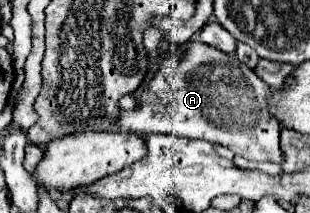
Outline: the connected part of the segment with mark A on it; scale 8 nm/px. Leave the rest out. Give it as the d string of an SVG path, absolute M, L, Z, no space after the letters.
M200 41L186 43L184 51L178 59L170 53L162 57L160 67L150 79L148 87L142 91L138 99L138 107L132 111L122 111L114 125L118 131L132 131L132 133L168 133L176 137L188 139L202 139L210 141L212 145L222 145L242 155L250 161L270 161L270 163L284 163L284 153L280 149L280 123L268 111L268 99L272 97L272 89L244 63L238 61L236 55L220 53L218 49L204 45Z

